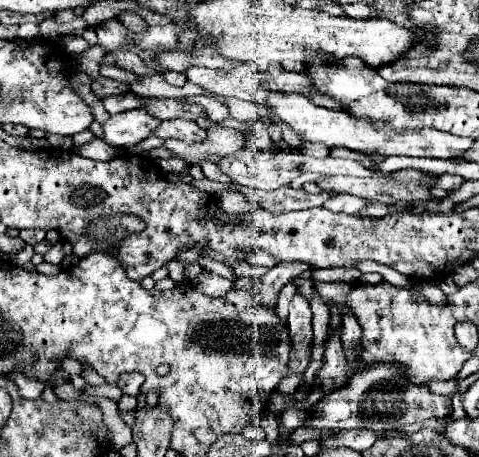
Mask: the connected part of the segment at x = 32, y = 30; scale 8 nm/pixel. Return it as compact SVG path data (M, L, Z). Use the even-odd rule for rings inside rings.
M25 23L19 26L18 38L24 40L34 40L39 36L39 24L38 23Z

